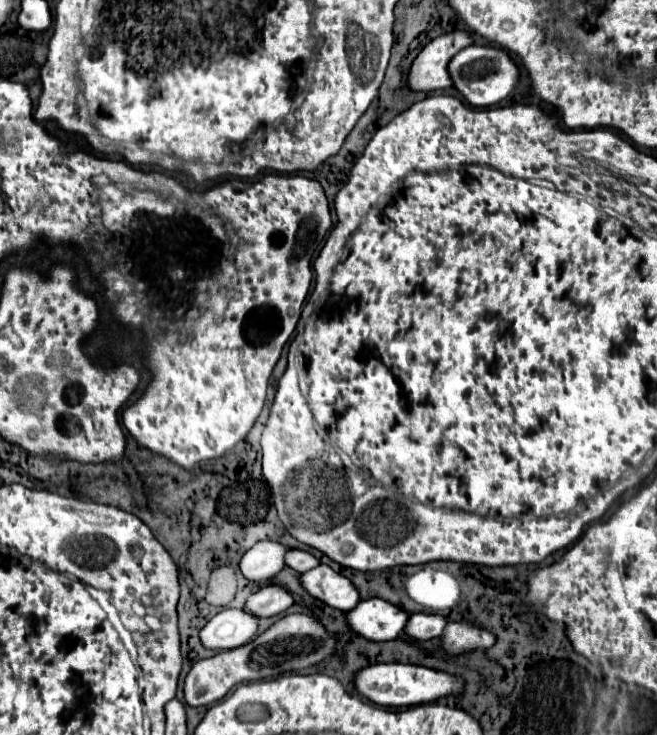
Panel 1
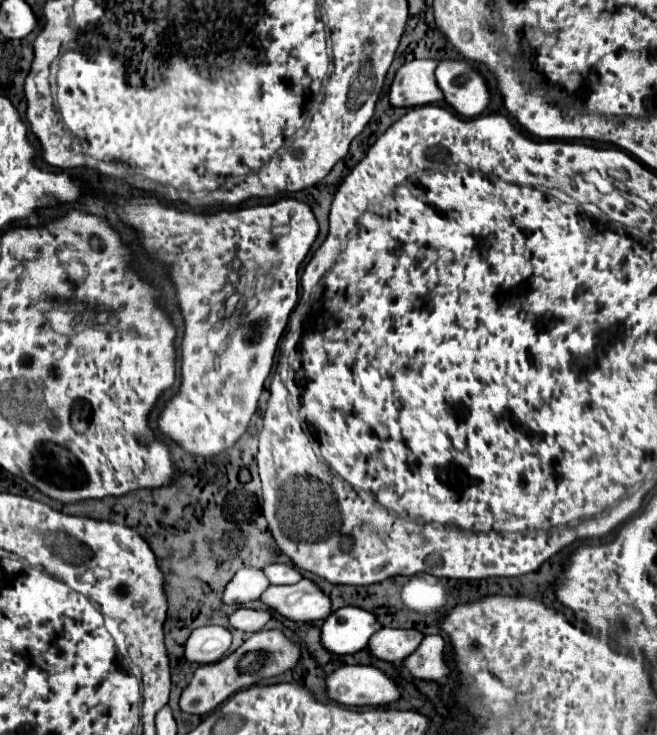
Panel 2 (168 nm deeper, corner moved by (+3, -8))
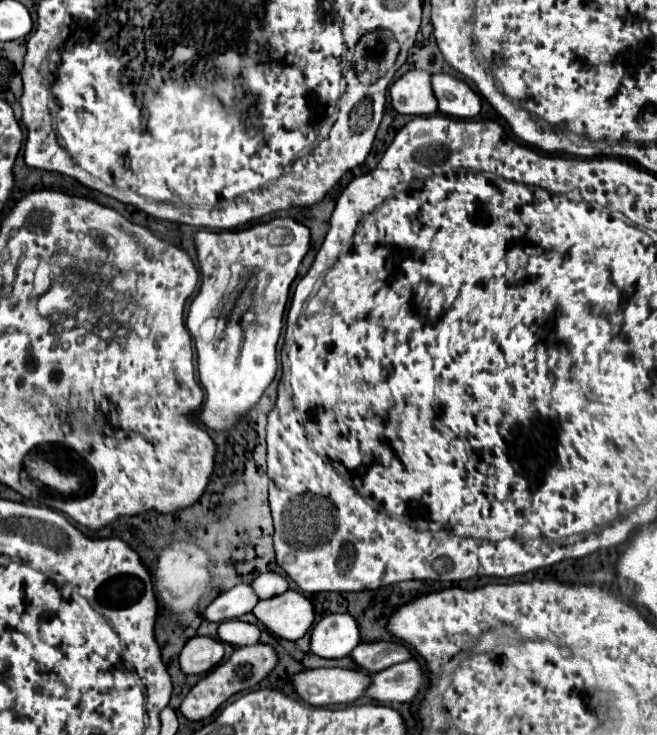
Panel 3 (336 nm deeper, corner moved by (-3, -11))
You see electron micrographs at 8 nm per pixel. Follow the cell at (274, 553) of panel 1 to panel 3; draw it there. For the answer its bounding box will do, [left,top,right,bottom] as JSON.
[204,584,258,622]

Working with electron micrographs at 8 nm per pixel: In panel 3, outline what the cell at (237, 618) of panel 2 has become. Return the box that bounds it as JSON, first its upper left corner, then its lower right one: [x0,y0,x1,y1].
[218,620,260,646]

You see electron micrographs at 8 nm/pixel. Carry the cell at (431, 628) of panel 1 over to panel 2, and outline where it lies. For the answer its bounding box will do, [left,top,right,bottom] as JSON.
[366,627,424,663]

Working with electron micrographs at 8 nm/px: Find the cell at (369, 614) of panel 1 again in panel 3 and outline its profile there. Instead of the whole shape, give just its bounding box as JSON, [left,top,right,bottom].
[310,614,360,658]

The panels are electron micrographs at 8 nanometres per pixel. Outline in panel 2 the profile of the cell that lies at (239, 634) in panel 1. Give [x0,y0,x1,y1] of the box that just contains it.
[184,625,232,663]

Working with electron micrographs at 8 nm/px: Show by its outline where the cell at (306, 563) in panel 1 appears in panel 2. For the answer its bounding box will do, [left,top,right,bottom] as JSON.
[264,563,302,585]

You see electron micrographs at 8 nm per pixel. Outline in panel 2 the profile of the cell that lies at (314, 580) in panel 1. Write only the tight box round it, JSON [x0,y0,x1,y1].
[260,579,332,623]

